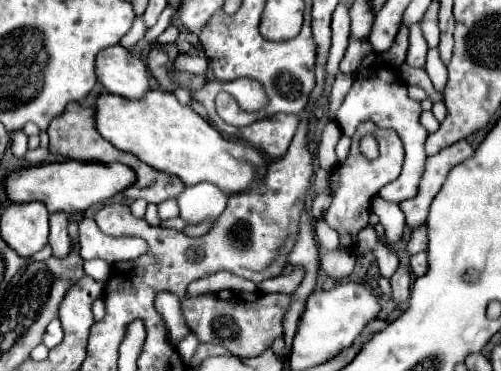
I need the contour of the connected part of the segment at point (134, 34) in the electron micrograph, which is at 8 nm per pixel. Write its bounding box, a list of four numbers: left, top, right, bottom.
[123,16,147,48]

